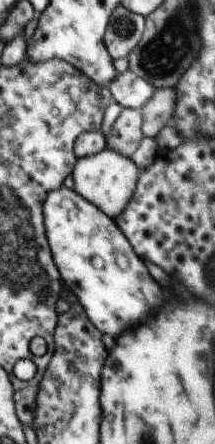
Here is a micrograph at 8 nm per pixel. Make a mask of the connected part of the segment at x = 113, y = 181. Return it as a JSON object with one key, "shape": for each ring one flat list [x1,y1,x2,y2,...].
{"shape":[[110,146,95,155,79,158,73,166,74,190,88,202,98,207,106,216,116,219,123,214,124,209,135,195,139,168,130,158,113,151]]}

